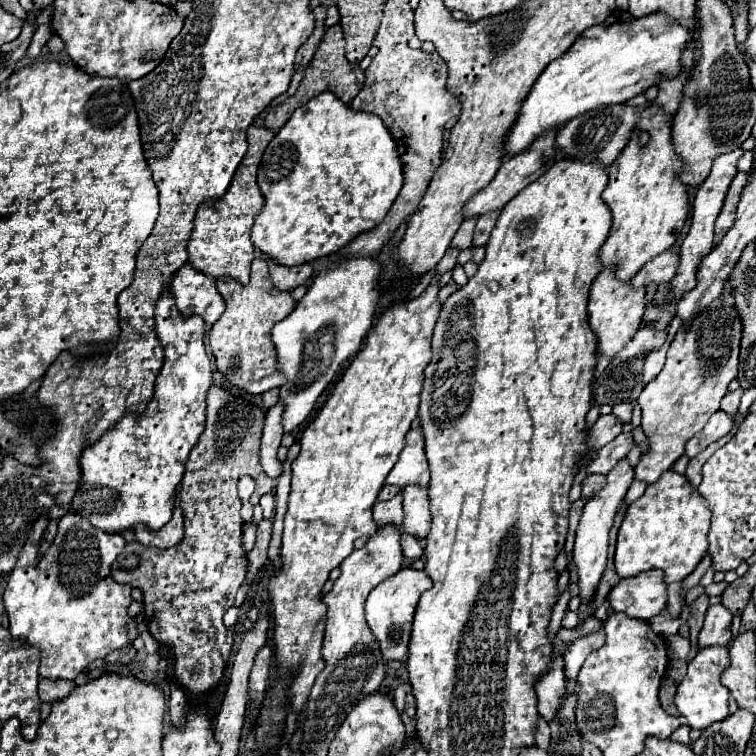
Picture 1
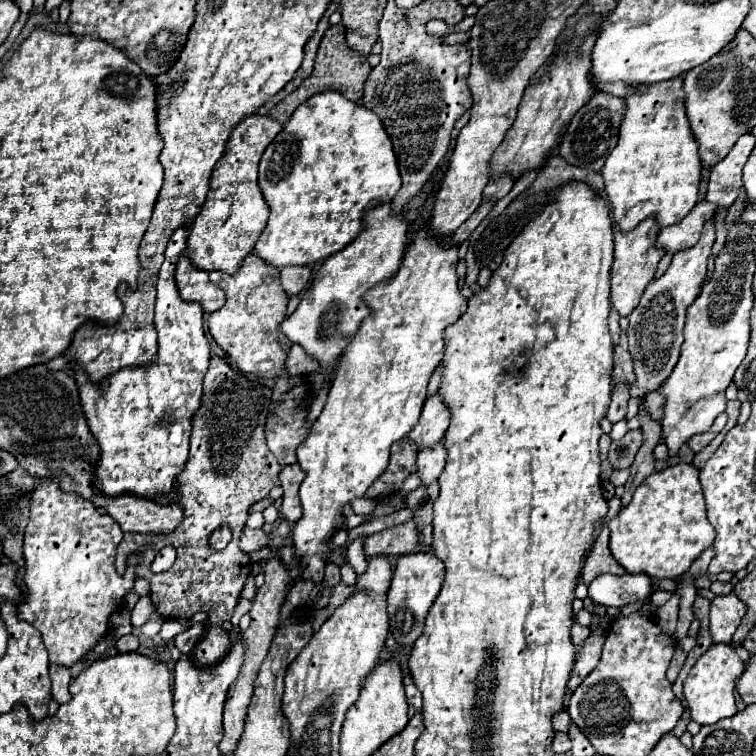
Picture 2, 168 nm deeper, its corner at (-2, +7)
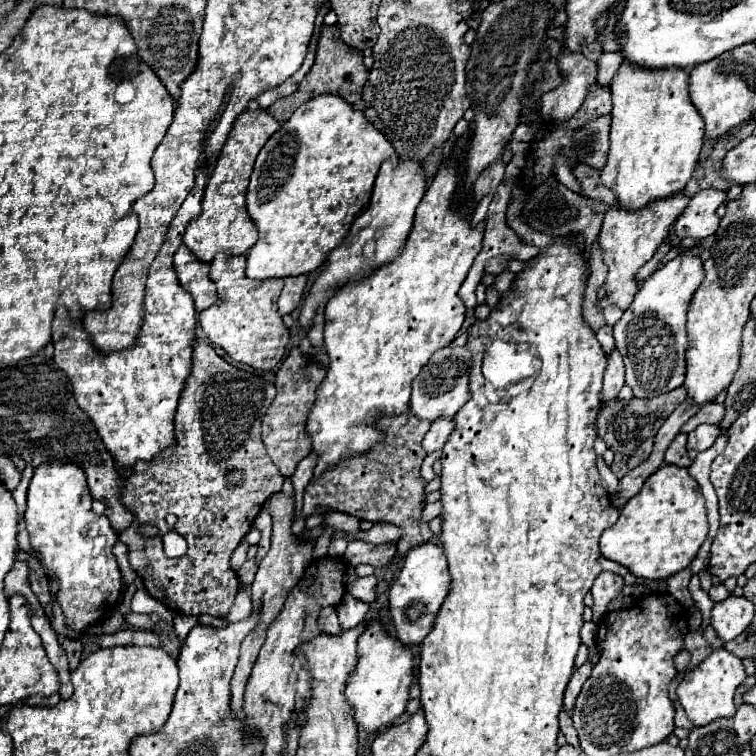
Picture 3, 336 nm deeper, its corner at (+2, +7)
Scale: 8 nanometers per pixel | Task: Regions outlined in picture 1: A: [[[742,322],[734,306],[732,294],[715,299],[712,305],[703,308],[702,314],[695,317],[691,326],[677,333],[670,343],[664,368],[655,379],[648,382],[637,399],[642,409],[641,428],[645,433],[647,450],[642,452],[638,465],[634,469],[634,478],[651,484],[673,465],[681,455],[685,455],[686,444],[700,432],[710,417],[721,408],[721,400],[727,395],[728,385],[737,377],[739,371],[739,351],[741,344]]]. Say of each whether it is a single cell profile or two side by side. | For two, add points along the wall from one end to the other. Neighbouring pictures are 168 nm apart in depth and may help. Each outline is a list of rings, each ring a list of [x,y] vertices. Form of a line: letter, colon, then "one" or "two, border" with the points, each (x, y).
A: one

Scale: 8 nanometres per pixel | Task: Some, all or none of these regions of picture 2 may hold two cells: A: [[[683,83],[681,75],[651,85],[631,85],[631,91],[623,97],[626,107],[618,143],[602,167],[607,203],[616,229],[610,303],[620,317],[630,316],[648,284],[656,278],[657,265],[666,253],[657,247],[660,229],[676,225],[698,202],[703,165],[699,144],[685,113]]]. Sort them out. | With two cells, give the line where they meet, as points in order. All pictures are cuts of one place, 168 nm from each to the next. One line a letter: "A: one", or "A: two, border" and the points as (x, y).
A: two, border (662, 227), (651, 216), (648, 216), (626, 232), (620, 229), (616, 230)

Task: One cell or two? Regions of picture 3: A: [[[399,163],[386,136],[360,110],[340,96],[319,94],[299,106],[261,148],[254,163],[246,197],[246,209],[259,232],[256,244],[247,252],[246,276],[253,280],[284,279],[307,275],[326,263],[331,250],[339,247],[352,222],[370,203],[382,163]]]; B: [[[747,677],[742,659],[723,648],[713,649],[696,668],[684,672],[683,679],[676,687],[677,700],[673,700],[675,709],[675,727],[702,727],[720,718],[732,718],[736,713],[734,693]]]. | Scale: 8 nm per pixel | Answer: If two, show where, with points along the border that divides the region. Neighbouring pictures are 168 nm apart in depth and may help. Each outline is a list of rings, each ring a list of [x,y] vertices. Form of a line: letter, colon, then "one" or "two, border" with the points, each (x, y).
A: one
B: two, border (677, 698), (687, 719), (693, 726)

